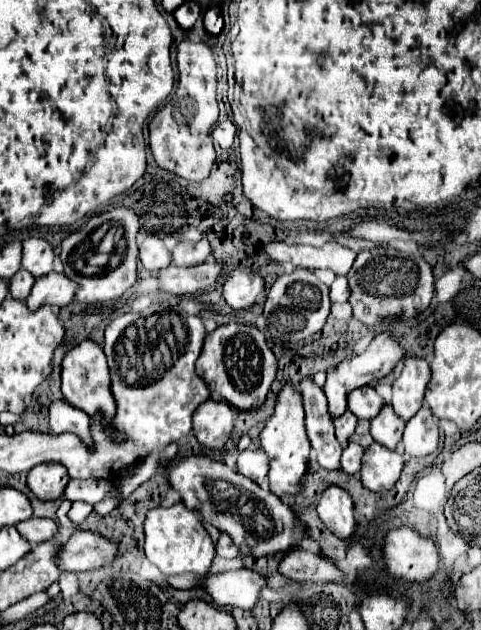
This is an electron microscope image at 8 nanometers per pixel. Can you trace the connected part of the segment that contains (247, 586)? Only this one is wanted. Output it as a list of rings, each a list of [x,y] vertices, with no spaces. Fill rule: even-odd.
[[[237,569],[213,575],[205,581],[207,593],[217,605],[253,609],[259,601],[261,589],[267,585],[267,579],[251,569]]]

